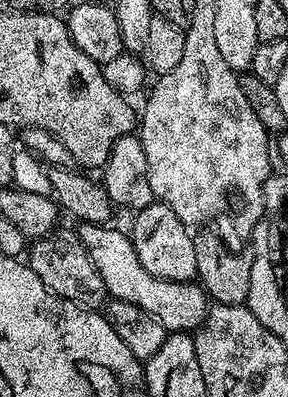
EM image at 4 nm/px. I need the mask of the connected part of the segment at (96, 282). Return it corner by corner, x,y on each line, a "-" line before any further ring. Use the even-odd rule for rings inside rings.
58,227
47,236
32,241
27,248
27,263
35,274
39,274
39,282
47,286
56,296
64,300
72,300
81,308
97,310
106,303
107,293
103,286
103,278
99,278
99,270
95,270
95,262
87,254
83,242
71,227

